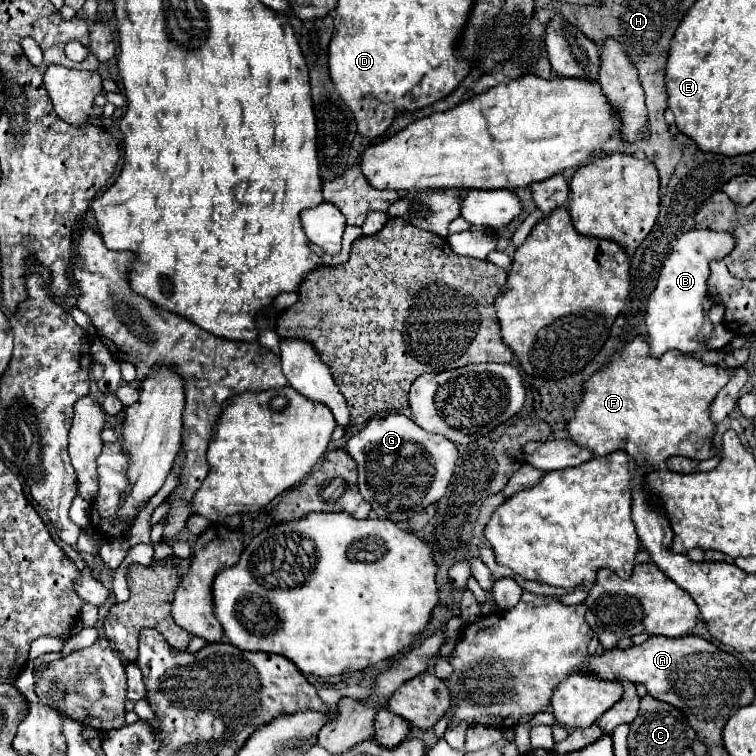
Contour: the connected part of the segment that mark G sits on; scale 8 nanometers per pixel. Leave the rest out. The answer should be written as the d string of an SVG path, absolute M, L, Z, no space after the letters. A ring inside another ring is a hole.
M404 414L370 420L348 440L346 452L358 464L358 488L362 498L372 506L378 518L392 522L410 520L426 506L438 502L446 492L458 460L458 450L448 438L424 432ZM396 466L400 466L400 472L396 472Z

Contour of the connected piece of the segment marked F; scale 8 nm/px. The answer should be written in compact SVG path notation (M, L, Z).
M636 337L624 344L622 350L610 356L610 360L594 372L582 384L582 400L574 408L574 418L566 424L568 438L588 448L594 456L606 456L616 450L626 450L638 466L660 468L672 456L684 456L692 460L710 458L710 442L716 434L716 424L710 420L708 408L716 398L720 388L730 378L724 366L704 364L694 356L680 356L676 352L666 352L658 360L648 354L648 343L643 337Z

